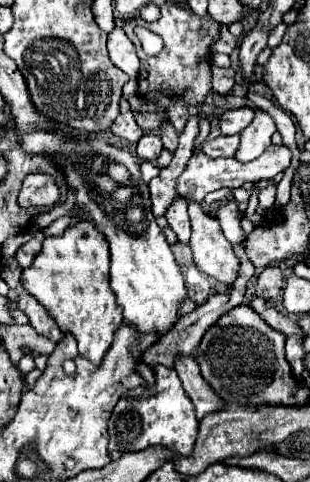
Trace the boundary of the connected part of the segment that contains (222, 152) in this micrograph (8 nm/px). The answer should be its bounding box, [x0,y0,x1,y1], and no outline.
[201,135,239,159]

